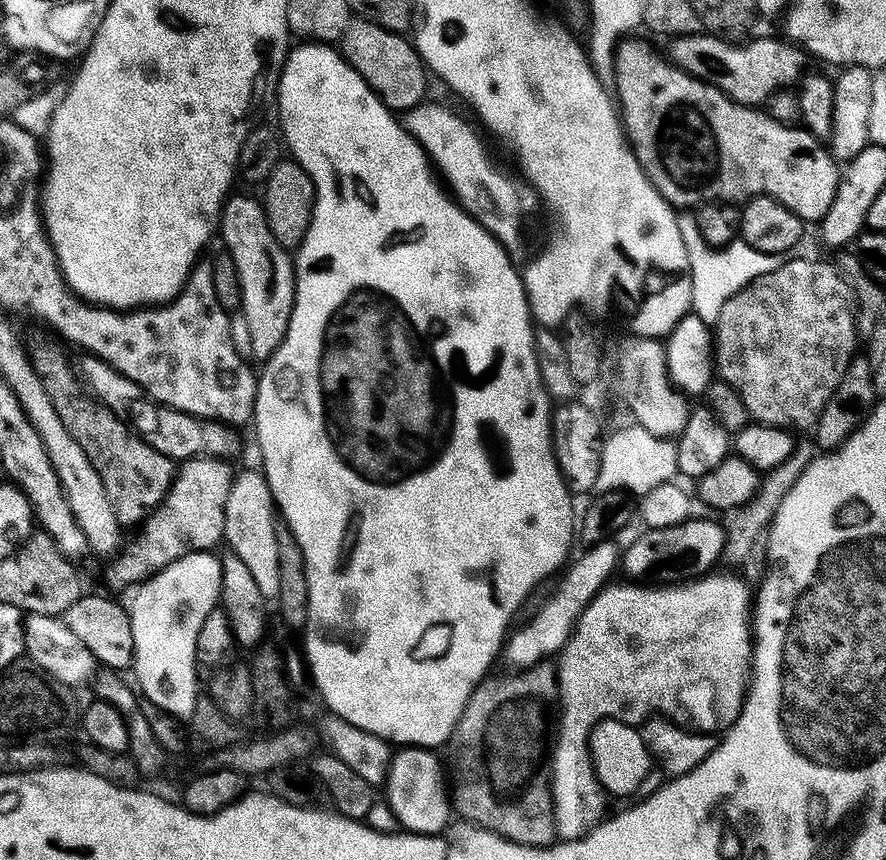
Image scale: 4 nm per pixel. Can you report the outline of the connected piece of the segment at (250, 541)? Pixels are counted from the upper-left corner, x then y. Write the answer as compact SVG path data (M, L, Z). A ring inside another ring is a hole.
M263 471L235 473L230 494L226 498L226 522L224 540L229 544L230 552L242 560L250 570L255 585L265 598L275 598L278 594L280 563L278 562L278 542L276 526L278 512L274 507L272 491Z

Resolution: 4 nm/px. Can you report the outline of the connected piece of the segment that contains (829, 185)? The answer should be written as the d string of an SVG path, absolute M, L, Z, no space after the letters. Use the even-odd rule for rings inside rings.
M633 38L621 39L616 45L614 53L614 70L616 71L616 82L614 94L618 99L618 112L622 117L624 131L627 135L632 153L636 155L636 160L640 163L640 168L646 174L648 181L659 190L661 198L668 201L673 209L689 208L695 210L701 204L713 202L747 202L753 196L773 196L782 206L786 206L793 214L800 217L805 222L818 222L830 210L830 202L834 202L836 187L840 181L840 168L838 161L832 156L831 151L816 137L812 136L808 129L803 126L793 126L791 123L775 121L768 116L767 111L756 106L740 104L732 100L722 90L718 90L713 84L706 80L700 80L696 76L691 76L688 72L683 72L676 67L663 51L651 48L644 40L632 40Z

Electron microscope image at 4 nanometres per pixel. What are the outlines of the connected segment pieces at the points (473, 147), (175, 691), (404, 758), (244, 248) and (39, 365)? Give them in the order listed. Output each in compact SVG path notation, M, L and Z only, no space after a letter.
M431 102L419 104L417 108L403 113L402 123L405 130L422 146L452 199L506 249L513 261L527 261L530 251L524 241L524 224L520 221L520 196L511 178L503 176L492 165L479 134L456 113Z
M188 552L182 558L170 562L160 572L155 572L135 589L136 597L130 603L132 618L132 633L134 634L134 669L136 668L135 683L140 683L139 691L144 691L143 699L149 704L158 706L166 714L175 716L184 722L191 717L198 689L196 689L196 643L198 634L210 614L220 604L220 587L223 580L221 557L207 552Z
M404 746L391 757L388 776L384 783L384 796L395 821L405 831L439 835L449 827L452 807L446 776L445 773L444 776L442 774L444 766L436 754L431 749Z
M229 195L224 203L224 211L220 214L219 239L224 239L223 247L232 256L240 280L241 304L244 312L244 328L248 331L248 348L252 351L253 361L267 362L278 350L278 346L286 338L286 330L290 326L290 314L294 310L296 297L296 270L289 249L284 248L274 238L270 226L266 222L263 203L252 196Z
M44 336L33 338L30 359L34 370L38 378L42 378L42 386L46 394L50 394L50 402L54 402L58 418L62 418L62 423L78 441L78 446L86 450L86 458L94 462L94 470L98 470L98 478L102 478L102 486L106 486L106 498L110 498L110 506L121 525L139 526L166 498L178 471L177 465L166 454L158 454L152 444L136 435L124 421L91 395L73 361L71 364L67 354L59 348L61 345L52 340Z

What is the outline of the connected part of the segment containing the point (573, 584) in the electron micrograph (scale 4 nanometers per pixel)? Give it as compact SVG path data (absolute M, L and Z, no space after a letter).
M605 542L591 545L585 552L588 552L585 556L578 557L576 561L573 559L567 565L566 571L563 573L563 576L565 575L564 581L557 586L556 593L533 614L532 621L522 625L516 633L513 631L507 637L502 649L502 660L509 664L509 669L533 668L535 664L555 657L562 647L562 638L571 633L578 618L583 614L585 606L596 597L601 588L605 587L606 581L609 579L607 576L611 574L612 567L615 564L617 567L618 548L616 552L612 542Z

